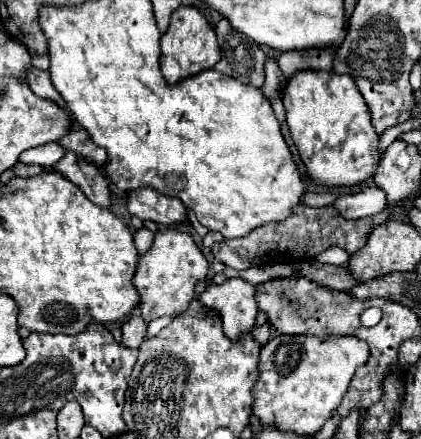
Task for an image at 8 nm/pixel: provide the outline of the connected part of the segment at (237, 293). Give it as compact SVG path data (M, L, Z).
M227 279L223 285L209 285L203 291L201 301L221 313L223 333L231 341L239 341L241 335L253 331L255 315L259 311L255 285L249 285L243 279Z

